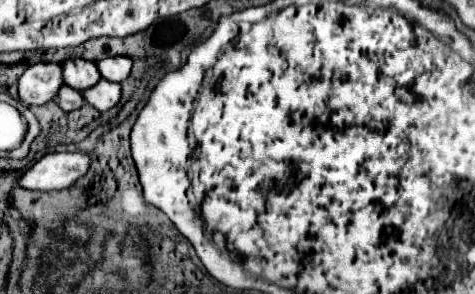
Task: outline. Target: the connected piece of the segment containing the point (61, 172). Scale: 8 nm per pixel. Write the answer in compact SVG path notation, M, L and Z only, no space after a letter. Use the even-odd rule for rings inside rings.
M65 152L45 154L17 178L17 186L27 190L63 190L81 178L89 168L89 154Z

